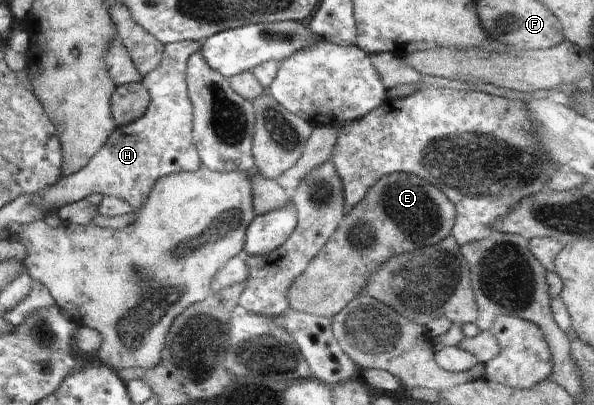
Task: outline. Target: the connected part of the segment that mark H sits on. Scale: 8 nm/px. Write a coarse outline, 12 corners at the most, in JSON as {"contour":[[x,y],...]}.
{"contour":[[164,47],[141,80],[150,106],[85,167],[31,203],[110,195],[135,211],[154,183],[202,166],[187,60]]}

